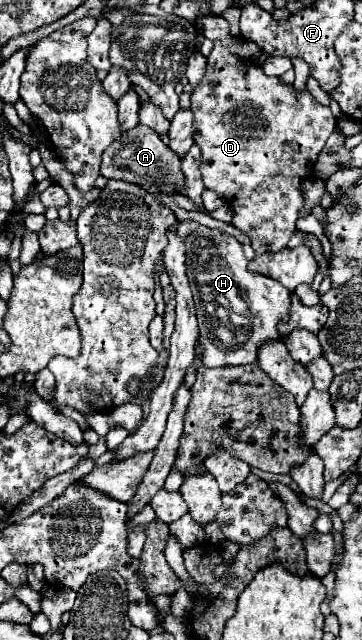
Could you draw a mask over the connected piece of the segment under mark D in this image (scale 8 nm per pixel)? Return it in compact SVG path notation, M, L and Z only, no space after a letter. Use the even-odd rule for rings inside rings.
M216 43L208 55L204 79L192 91L194 111L194 141L202 149L200 173L206 189L222 195L232 207L232 225L244 231L256 253L280 251L296 233L296 221L304 207L302 185L314 175L314 163L336 127L336 117L328 105L318 103L308 89L296 91L294 85L268 77L260 65L232 55L228 47Z

